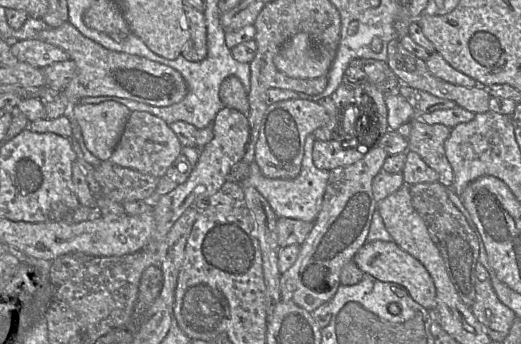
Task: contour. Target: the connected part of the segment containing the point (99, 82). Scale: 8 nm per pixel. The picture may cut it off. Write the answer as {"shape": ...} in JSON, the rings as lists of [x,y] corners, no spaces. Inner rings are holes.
{"shape":[[[68,21],[40,32],[38,39],[63,49],[77,67],[75,77],[66,87],[44,99],[46,119],[63,116],[68,107],[74,106],[84,97],[117,96],[166,107],[183,100],[188,92],[187,83],[177,70],[145,57],[106,49],[82,35]]]}

